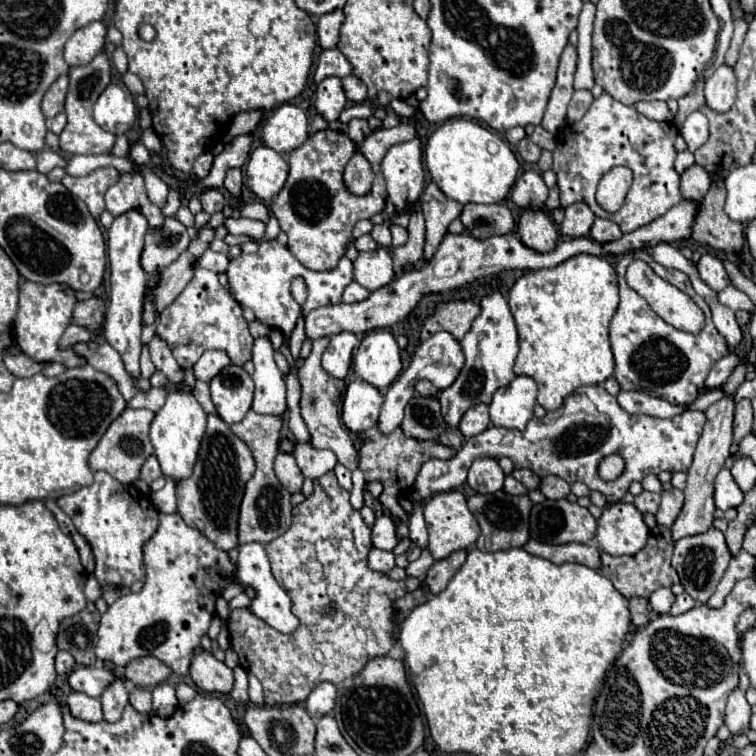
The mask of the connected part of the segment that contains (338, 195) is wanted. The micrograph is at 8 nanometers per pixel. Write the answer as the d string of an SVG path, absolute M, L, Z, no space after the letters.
M402 122L396 128L380 128L374 130L362 144L360 152L368 158L376 178L372 190L366 196L352 196L344 190L342 172L348 164L350 156L354 154L356 144L344 134L334 130L316 132L308 138L300 148L296 148L290 158L290 172L284 188L274 198L272 212L280 222L280 228L288 234L288 250L300 260L302 266L310 270L334 270L338 260L344 256L348 242L352 240L352 228L360 218L372 218L374 214L382 212L386 206L386 184L380 170L380 162L386 152L394 146L404 142L404 138L414 138L416 130L412 124Z

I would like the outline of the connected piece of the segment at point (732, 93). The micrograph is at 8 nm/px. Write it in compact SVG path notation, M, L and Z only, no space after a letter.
M720 66L708 80L706 80L706 106L718 114L728 112L734 106L736 98L736 76L730 66Z

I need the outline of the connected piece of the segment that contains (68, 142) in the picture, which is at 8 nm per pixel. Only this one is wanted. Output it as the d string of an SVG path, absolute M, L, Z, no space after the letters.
M104 52L98 54L88 66L76 66L70 70L70 88L68 88L66 110L64 110L68 116L68 124L60 134L62 152L66 154L110 154L116 142L116 136L110 132L104 132L92 118L92 106L108 84L110 84L110 62Z

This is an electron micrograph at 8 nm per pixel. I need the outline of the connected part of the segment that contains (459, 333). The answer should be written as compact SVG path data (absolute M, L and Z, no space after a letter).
M472 300L438 302L434 306L434 312L424 322L424 328L420 332L420 340L428 338L428 336L432 336L434 332L440 332L440 330L446 330L456 340L462 340L464 334L470 330L476 314L480 314L480 306Z

